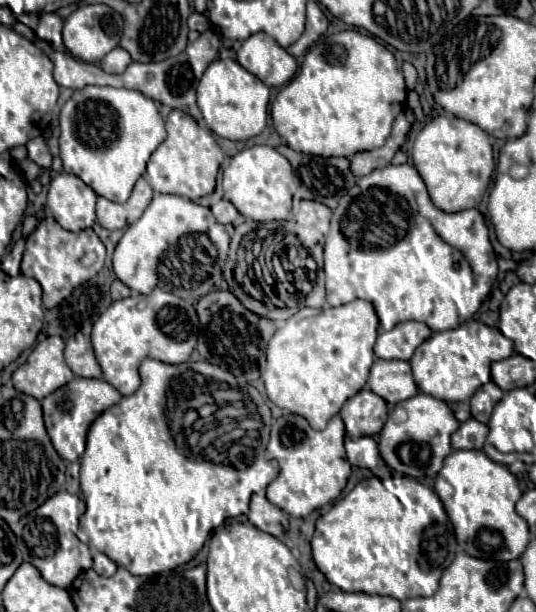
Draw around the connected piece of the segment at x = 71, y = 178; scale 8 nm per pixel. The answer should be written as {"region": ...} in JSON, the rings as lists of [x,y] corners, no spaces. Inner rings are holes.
{"region":[[[60,173],[53,175],[50,189],[48,189],[48,209],[54,215],[54,219],[66,229],[66,231],[82,231],[88,229],[96,223],[96,213],[94,213],[94,205],[96,205],[98,195],[76,175],[70,173]]]}

